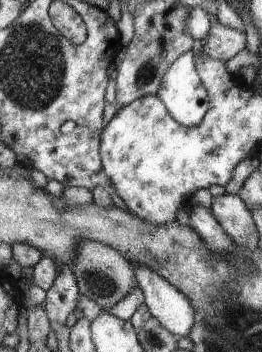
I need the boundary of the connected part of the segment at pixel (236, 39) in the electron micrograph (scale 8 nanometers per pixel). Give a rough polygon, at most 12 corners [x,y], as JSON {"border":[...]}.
{"border":[[211,26],[202,44],[212,59],[228,61],[246,49],[246,34]]}

